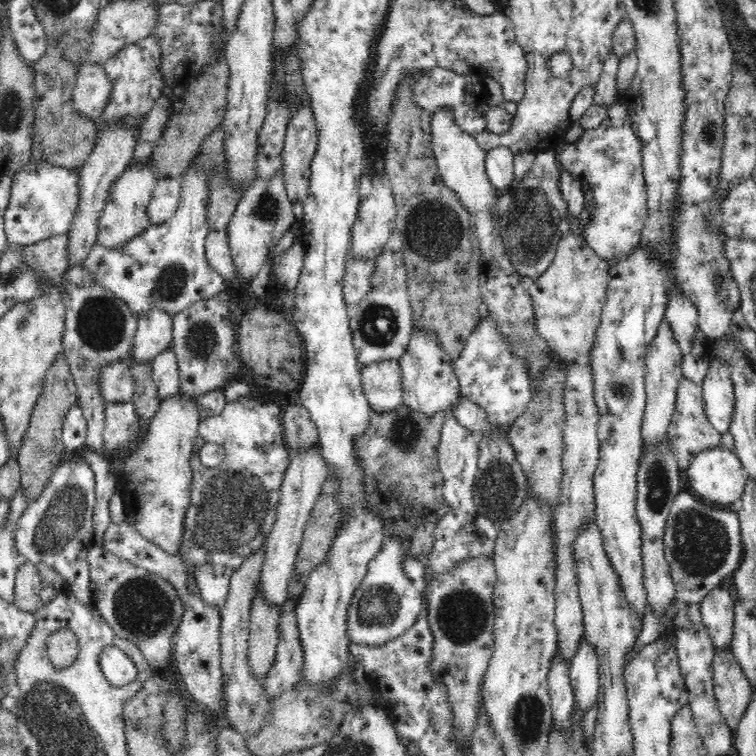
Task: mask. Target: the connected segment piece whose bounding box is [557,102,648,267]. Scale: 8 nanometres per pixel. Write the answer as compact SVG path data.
M624 102L611 104L604 122L598 128L584 131L577 141L567 143L557 156L560 166L571 172L572 176L581 182L585 196L586 222L583 232L586 243L600 259L607 261L610 267L620 264L641 243L641 230L648 216L642 143L632 128L627 105Z

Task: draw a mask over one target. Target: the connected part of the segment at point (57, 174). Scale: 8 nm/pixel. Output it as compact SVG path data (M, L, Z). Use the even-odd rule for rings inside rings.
M32 158L30 162L15 172L12 178L10 198L3 213L3 225L8 243L30 246L48 240L51 236L68 233L76 218L78 202L80 202L80 187L78 187L79 170L55 165L46 159Z

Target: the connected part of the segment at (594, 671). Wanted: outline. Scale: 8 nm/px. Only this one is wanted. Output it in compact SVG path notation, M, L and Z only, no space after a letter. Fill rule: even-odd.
M586 637L580 639L569 668L569 677L575 694L575 704L584 711L593 707L600 694L600 669L598 655Z

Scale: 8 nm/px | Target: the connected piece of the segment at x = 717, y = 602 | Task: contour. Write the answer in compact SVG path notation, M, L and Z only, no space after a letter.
M720 586L713 588L699 602L701 617L715 649L731 650L735 621L735 602L732 594Z

